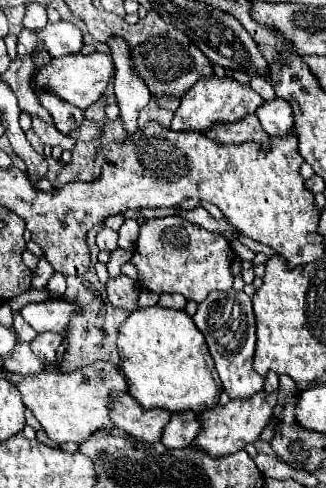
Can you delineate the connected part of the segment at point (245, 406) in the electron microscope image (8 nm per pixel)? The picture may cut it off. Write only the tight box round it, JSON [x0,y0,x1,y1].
[191,392,277,458]

